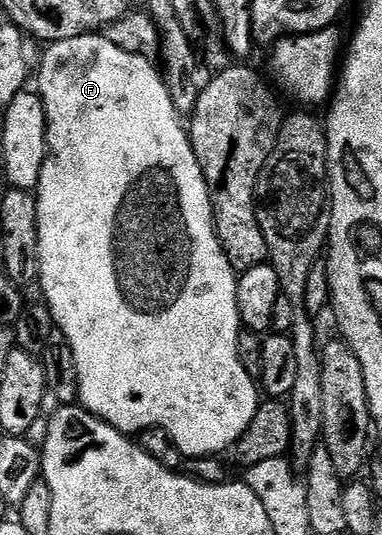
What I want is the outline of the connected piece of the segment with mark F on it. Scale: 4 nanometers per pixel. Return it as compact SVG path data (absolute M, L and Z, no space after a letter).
M104 34L59 41L46 46L44 51L39 94L47 113L49 151L45 154L43 173L35 192L41 266L39 280L45 294L44 302L53 315L56 330L65 334L74 353L80 406L130 437L136 436L136 431L145 431L148 427L162 427L173 438L174 445L189 459L200 459L202 455L220 456L220 451L228 447L230 450L241 438L247 425L251 425L259 406L259 387L254 376L249 375L239 362L237 342L243 329L237 304L239 275L233 270L231 261L227 261L217 236L207 181L193 152L186 124L167 93L162 72L150 60L111 45Z

